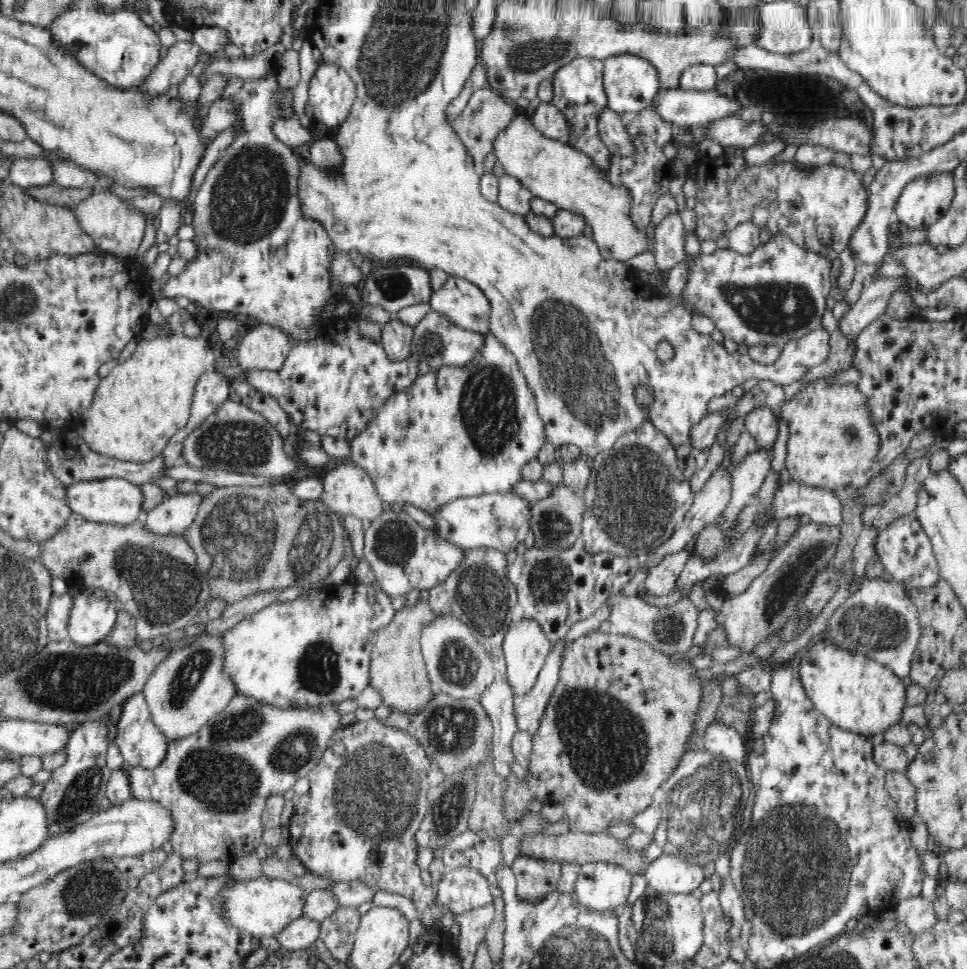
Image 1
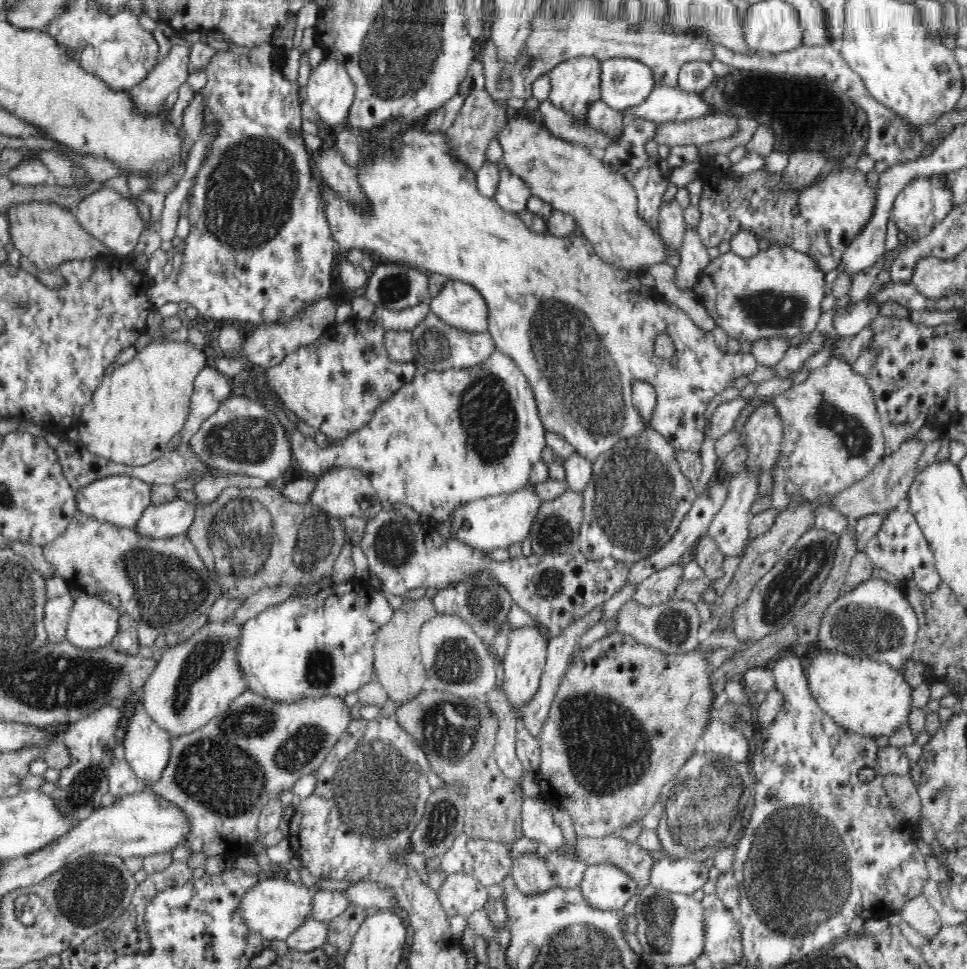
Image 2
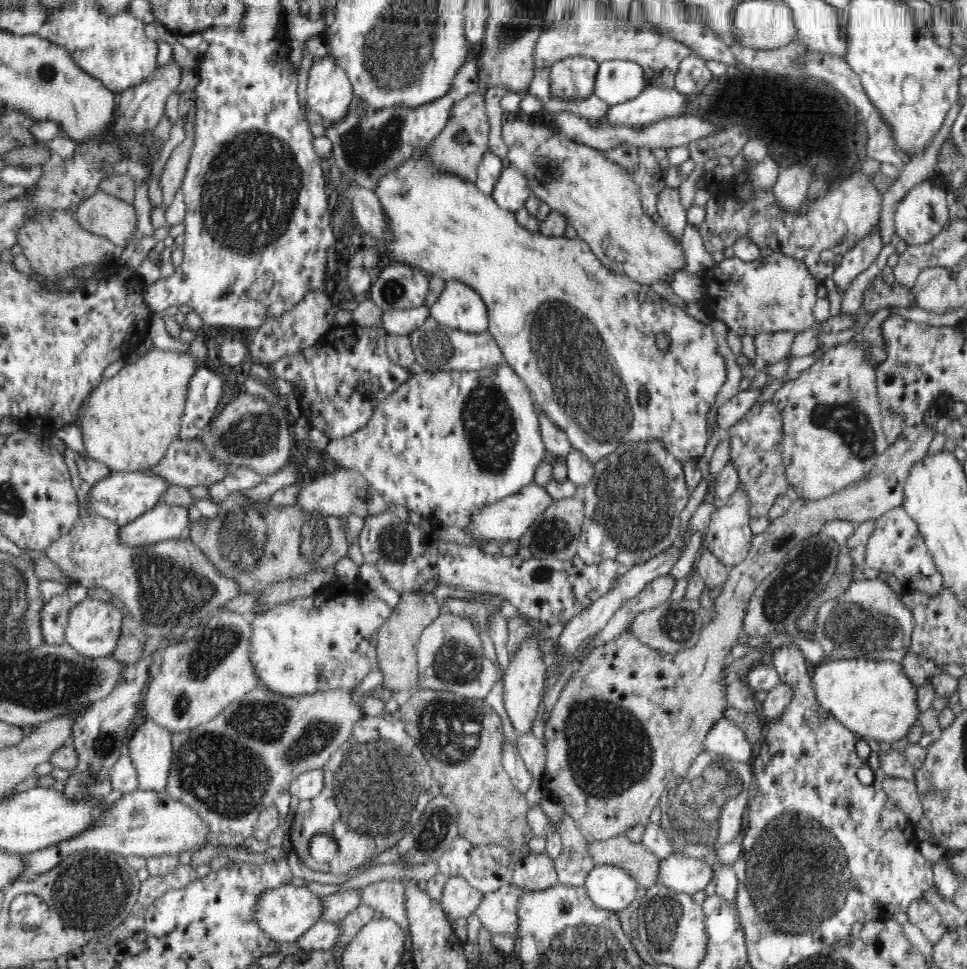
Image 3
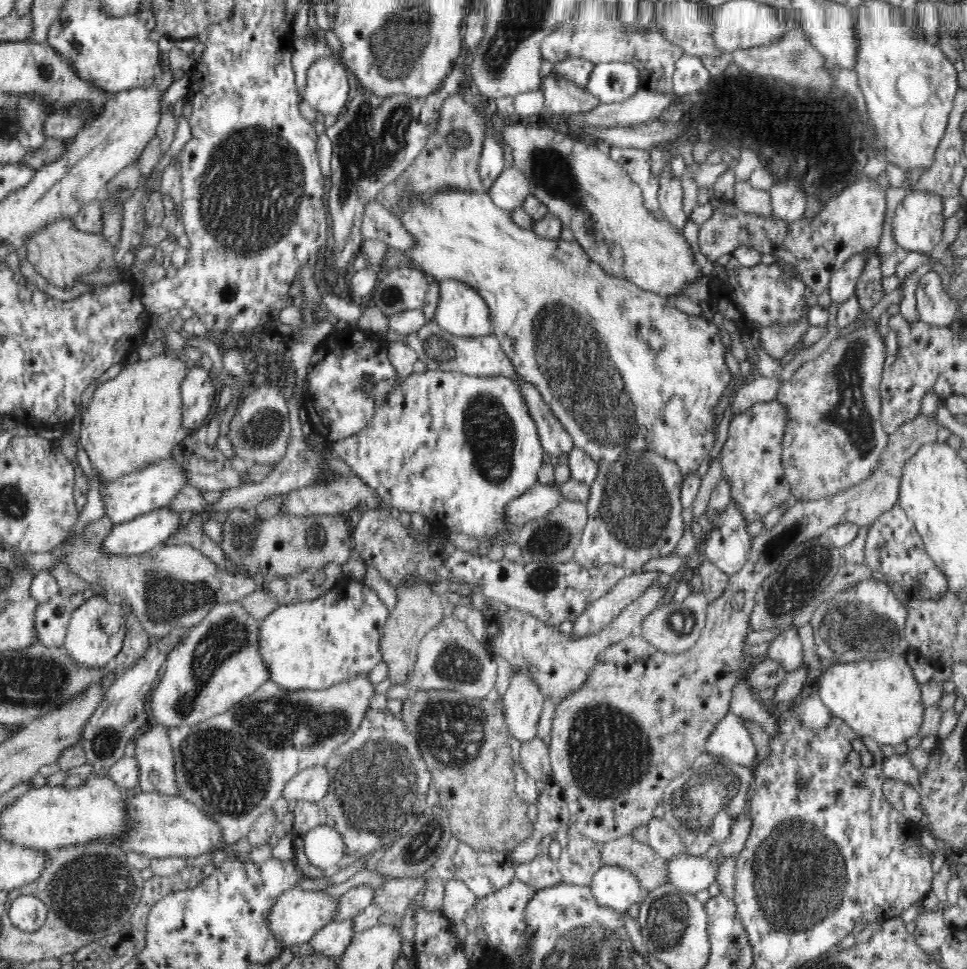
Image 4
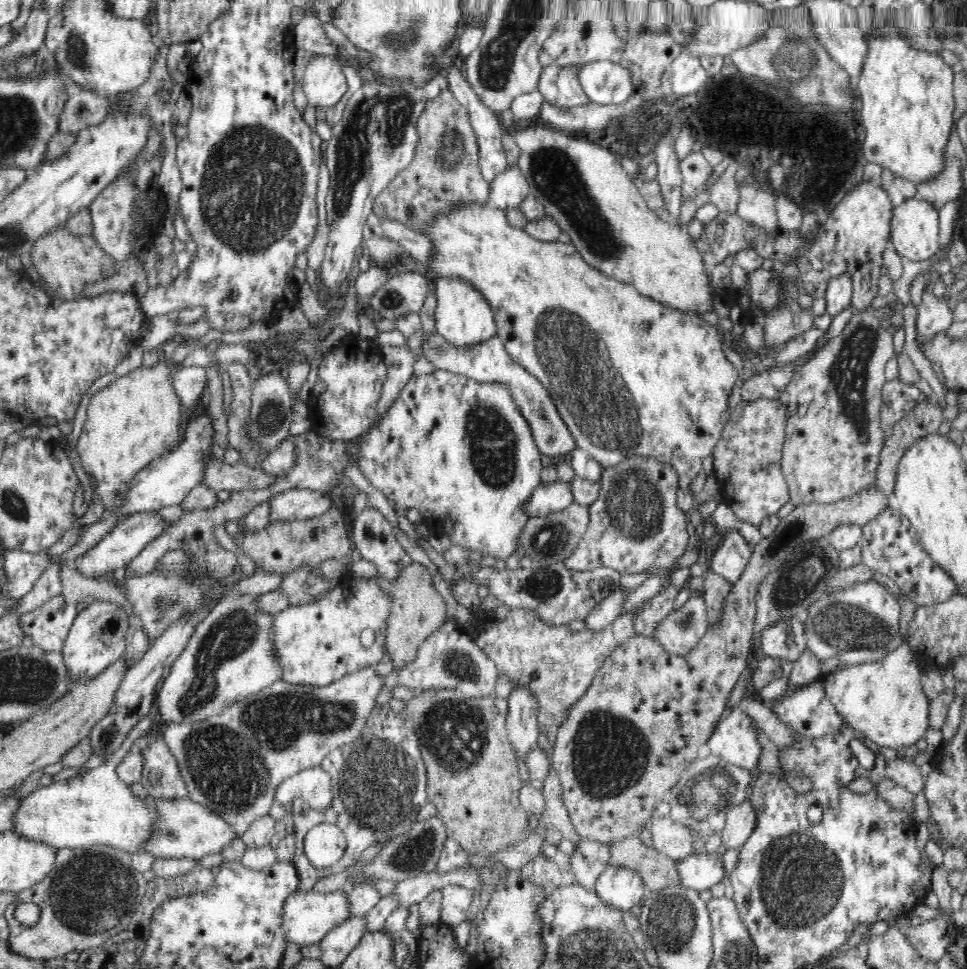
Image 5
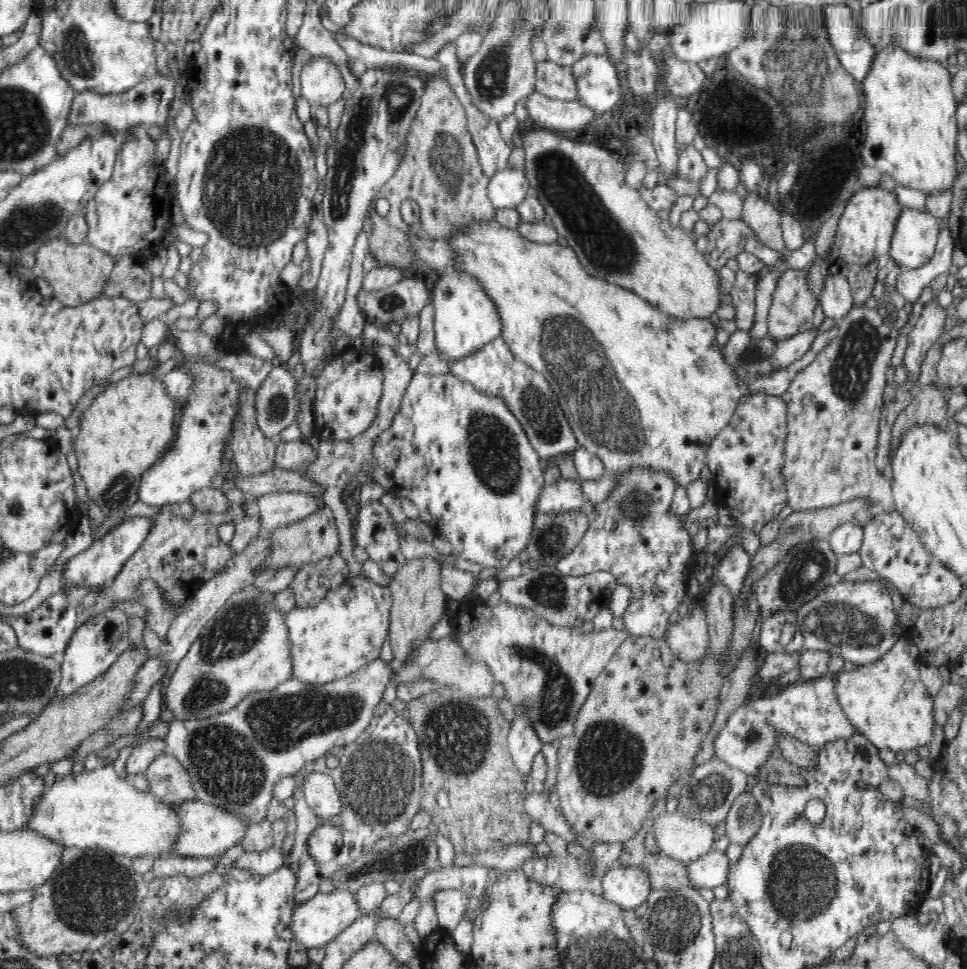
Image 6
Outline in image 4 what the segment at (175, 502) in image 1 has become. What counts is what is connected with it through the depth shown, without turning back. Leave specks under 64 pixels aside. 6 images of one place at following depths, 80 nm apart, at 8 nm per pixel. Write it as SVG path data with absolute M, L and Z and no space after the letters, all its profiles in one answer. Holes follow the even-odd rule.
M168 506L115 524L102 541L101 551L104 554L132 556L158 548L169 536L178 532L179 519L180 514Z

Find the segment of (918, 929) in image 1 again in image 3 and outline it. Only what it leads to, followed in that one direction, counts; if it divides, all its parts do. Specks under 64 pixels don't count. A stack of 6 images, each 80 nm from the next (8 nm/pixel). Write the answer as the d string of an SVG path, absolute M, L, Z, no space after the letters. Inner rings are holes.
M924 898L914 900L906 913L908 922L918 927L933 946L948 930L940 914Z

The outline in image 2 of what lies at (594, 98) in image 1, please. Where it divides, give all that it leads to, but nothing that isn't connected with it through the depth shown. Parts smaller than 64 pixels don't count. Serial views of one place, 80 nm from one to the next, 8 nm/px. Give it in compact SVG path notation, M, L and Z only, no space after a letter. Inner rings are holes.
M570 58L549 72L549 100L576 120L587 122L589 106L601 100L601 63L596 58Z

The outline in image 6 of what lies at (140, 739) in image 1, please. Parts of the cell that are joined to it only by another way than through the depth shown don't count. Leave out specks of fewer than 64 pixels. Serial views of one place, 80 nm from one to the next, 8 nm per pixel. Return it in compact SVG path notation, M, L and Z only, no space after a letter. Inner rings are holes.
M167 751L156 756L145 773L148 790L162 801L174 805L196 799L194 785L190 783L190 773Z

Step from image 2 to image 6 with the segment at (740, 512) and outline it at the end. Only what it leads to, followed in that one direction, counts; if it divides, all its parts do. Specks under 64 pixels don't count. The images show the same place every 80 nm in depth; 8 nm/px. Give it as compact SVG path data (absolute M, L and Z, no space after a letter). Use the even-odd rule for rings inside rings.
M732 545L718 561L714 577L728 587L734 595L742 593L744 578L750 569L751 555L742 546Z

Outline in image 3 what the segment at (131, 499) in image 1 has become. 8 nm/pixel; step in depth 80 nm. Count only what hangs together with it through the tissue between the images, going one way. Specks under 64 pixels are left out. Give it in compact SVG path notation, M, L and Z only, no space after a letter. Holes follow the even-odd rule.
M120 471L112 473L104 480L100 480L90 488L89 500L81 505L82 509L88 509L92 515L114 521L119 527L132 522L142 514L155 508L168 490L168 481L146 471Z

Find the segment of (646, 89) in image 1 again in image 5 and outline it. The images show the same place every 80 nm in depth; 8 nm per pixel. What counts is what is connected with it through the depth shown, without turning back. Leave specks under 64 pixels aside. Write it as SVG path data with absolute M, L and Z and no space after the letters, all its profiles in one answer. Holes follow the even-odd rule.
M584 63L577 77L590 103L622 104L634 94L629 70L618 64Z

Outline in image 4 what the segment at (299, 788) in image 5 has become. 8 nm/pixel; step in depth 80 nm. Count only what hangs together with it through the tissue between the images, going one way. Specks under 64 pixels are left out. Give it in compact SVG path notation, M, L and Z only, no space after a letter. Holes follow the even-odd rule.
M310 767L294 775L283 788L283 797L289 800L320 802L329 790L328 767Z

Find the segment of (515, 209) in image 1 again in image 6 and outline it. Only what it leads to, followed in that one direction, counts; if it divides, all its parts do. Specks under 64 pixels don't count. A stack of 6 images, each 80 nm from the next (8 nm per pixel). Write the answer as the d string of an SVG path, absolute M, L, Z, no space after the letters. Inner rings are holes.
M509 168L489 178L487 192L496 209L515 209L528 194L532 193L525 172Z

